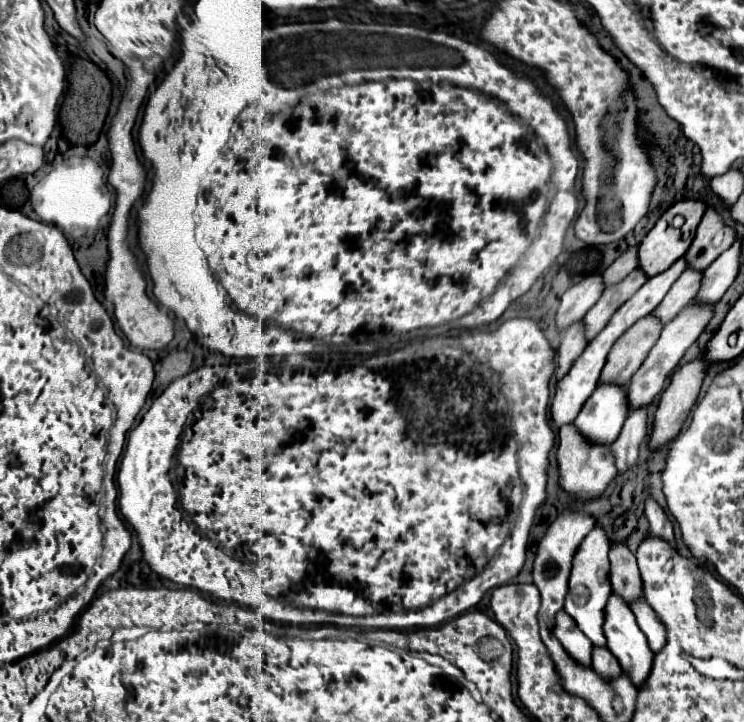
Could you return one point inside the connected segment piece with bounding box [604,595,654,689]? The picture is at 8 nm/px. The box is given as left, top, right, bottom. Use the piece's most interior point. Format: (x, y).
(627, 643)

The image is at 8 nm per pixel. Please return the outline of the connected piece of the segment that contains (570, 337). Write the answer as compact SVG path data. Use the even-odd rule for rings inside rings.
M576 323L576 327L570 327L560 341L558 347L558 367L556 367L556 379L562 379L572 363L576 361L576 357L580 357L580 353L586 349L586 339L584 339L584 331L580 331L580 323Z

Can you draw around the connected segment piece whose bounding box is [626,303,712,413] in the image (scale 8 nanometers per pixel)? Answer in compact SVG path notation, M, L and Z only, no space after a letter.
M690 303L690 307L686 307L672 323L668 323L668 327L662 329L662 335L656 341L656 345L650 349L646 361L634 373L634 377L630 379L630 385L628 385L628 401L626 401L630 413L636 411L636 409L642 409L642 407L648 407L664 391L666 379L672 375L672 371L680 363L680 359L684 357L686 349L700 337L700 333L708 325L710 317L712 317L712 311L708 311L708 315L700 315L700 311L692 311L692 303Z

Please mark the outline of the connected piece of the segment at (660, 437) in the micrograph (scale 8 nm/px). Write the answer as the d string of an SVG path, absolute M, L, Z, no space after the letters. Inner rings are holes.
M698 357L696 361L682 365L672 375L672 381L670 381L668 389L662 393L660 405L658 405L656 413L654 413L654 425L652 425L652 433L650 433L650 439L648 439L648 447L652 451L658 451L662 445L672 441L680 433L682 423L686 421L686 417L688 417L688 413L690 413L690 409L692 409L692 405L694 405L694 401L698 397L698 391L700 391L700 385L704 381L706 371L708 371L708 363L702 357Z

